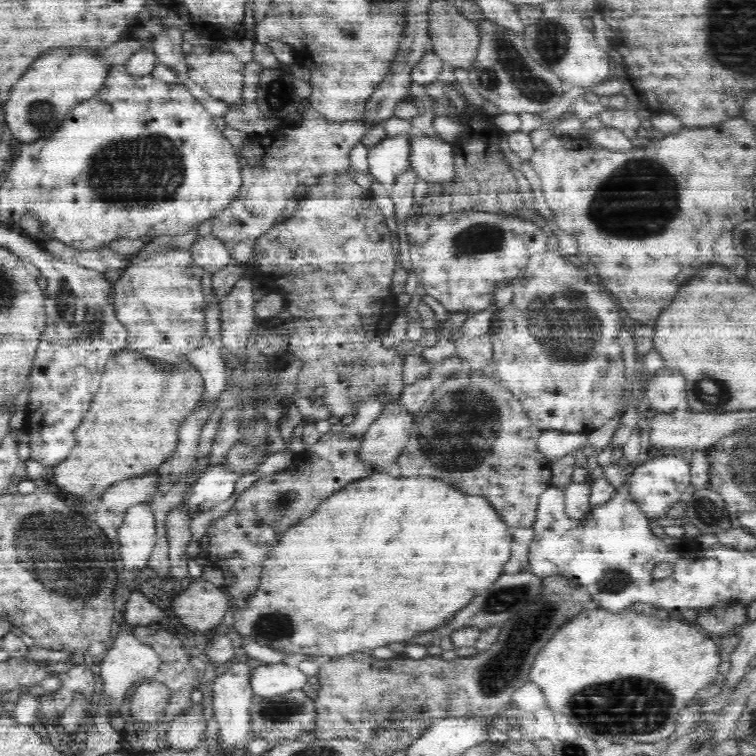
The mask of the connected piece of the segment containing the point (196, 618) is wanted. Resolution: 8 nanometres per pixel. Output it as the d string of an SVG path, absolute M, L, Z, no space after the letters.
M196 580L175 598L172 608L188 629L204 633L224 620L229 603L226 593L223 587Z

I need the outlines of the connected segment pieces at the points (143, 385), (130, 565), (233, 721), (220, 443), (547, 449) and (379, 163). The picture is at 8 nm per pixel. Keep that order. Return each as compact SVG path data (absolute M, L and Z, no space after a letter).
M129 347L122 348L106 362L106 370L100 382L100 390L93 400L94 404L76 430L78 448L74 448L65 462L55 465L55 477L52 481L61 492L70 493L84 503L96 502L116 480L131 478L134 474L143 474L160 467L173 454L181 437L181 426L196 408L202 394L202 376L198 367L189 362L186 356L167 362L169 370L166 370L160 368L160 364L165 363L164 360L148 358L138 350L126 348Z
M148 503L130 506L120 528L121 557L130 575L146 567L156 544L156 520Z
M251 658L247 660L233 659L222 669L221 676L217 676L213 683L215 693L213 694L211 711L220 724L219 736L228 747L233 743L241 742L242 738L248 734L248 706L250 706L250 700L255 694L251 678L257 664Z
M237 406L221 414L220 425L210 448L209 466L213 467L224 462L227 452L240 438L238 420L240 420L240 409Z
M542 429L537 438L537 447L542 454L546 454L546 459L550 462L560 460L560 456L580 448L580 446L589 445L589 433L580 430L580 432L564 432L560 429L550 430Z
M412 129L408 132L402 132L399 135L387 137L382 139L379 143L376 143L369 150L368 160L369 160L369 172L380 181L386 187L390 187L394 184L396 176L398 174L406 172L406 170L411 168L411 146L414 138L414 132Z

